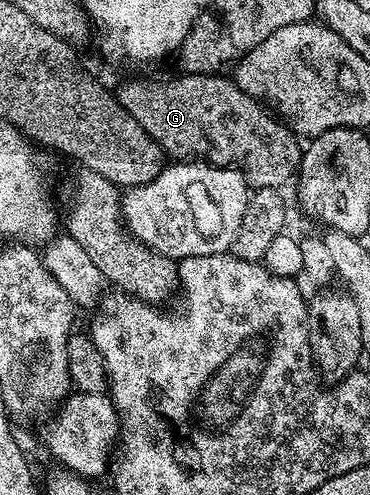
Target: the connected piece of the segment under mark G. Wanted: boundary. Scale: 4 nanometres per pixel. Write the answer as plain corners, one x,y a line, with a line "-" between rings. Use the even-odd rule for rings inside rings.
218,73
179,76
163,87
146,79
130,79
116,91
120,105
136,117
167,156
190,157
195,151
195,156
209,157
215,164
237,165
247,172
254,171
259,188
278,189
281,183
295,178
304,151
298,148
299,136
281,118
273,119
261,107
263,104
238,87
233,78
221,79

